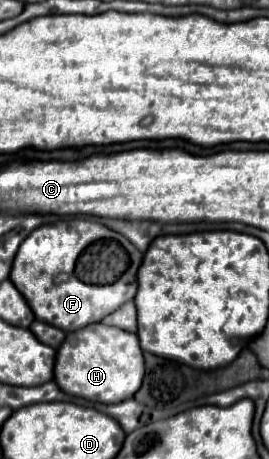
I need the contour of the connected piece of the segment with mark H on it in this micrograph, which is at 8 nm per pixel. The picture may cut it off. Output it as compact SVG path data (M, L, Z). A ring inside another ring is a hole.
M92 323L84 329L66 333L64 343L56 353L54 381L58 387L76 397L100 403L120 403L132 397L144 377L144 357L136 333L116 329L104 323Z

